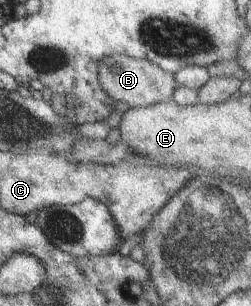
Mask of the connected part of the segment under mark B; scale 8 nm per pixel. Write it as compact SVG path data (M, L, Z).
M127 56L100 58L96 64L96 75L99 88L115 102L127 104L128 108L143 108L167 101L177 87L171 73L144 59Z

